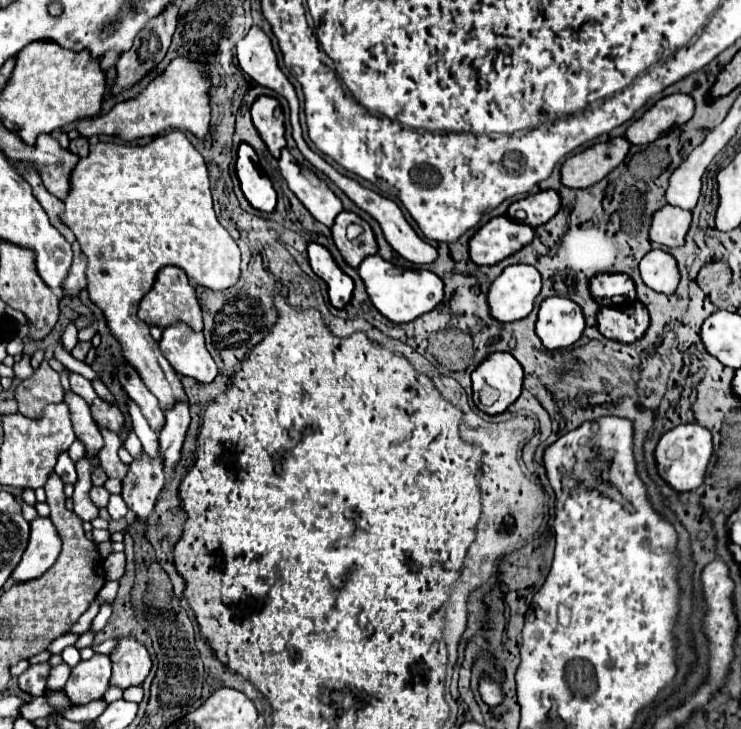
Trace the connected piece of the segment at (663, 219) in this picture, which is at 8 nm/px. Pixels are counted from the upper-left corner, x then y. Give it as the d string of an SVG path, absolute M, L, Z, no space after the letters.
M664 205L660 211L656 211L650 237L652 241L664 247L678 247L684 245L690 225L692 225L692 211Z

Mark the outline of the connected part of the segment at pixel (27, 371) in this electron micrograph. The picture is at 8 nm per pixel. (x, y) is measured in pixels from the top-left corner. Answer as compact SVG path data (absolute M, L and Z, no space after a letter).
M22 357L20 363L14 365L14 379L28 379L32 375L32 367L30 367L30 357Z

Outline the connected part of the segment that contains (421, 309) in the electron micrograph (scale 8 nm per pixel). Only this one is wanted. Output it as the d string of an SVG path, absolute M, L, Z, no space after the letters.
M378 253L368 255L360 267L358 267L360 277L366 283L366 291L374 303L374 307L390 321L394 323L408 323L414 321L416 317L432 311L442 299L444 299L444 283L442 279L432 273L432 271L402 271L398 275L392 275L392 265L384 261Z

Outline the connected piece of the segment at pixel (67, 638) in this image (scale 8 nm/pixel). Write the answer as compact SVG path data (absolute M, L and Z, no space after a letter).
M68 633L62 635L55 639L47 648L47 650L52 654L61 654L64 648L70 645L74 645L78 640L79 635Z

